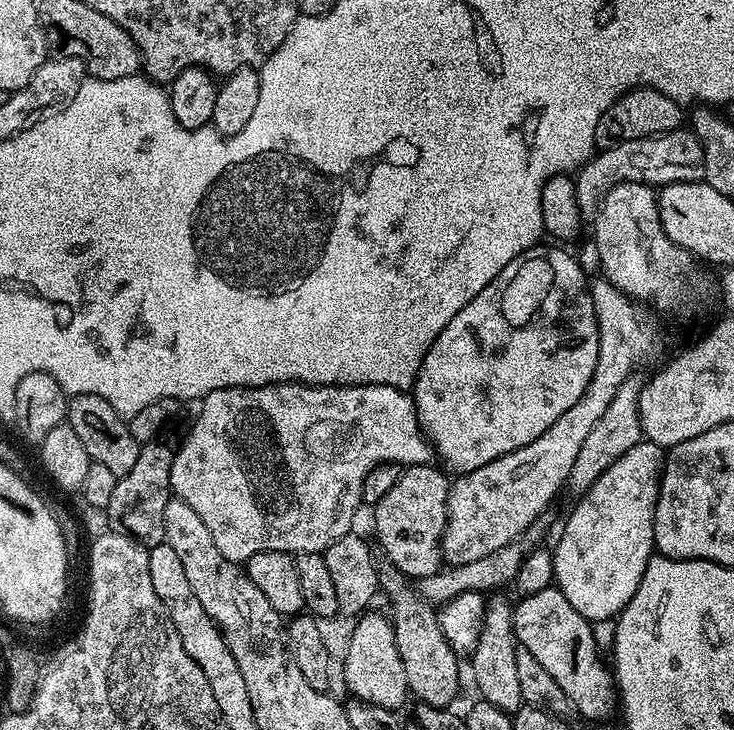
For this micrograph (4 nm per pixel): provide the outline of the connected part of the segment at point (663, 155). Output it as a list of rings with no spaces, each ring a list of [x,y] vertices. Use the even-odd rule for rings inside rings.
[[[681,126],[673,132],[667,132],[661,136],[650,138],[638,138],[630,142],[615,144],[613,148],[605,148],[597,151],[592,159],[586,161],[575,173],[576,201],[580,207],[581,217],[588,218],[599,209],[601,200],[605,194],[621,182],[638,182],[649,186],[663,186],[666,184],[681,184],[690,182],[695,184],[704,178],[704,142],[699,140],[696,133],[687,127]]]

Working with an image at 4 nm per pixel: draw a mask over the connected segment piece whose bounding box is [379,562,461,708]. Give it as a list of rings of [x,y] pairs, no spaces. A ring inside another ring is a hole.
[[[391,562],[385,563],[385,568],[383,565],[379,573],[379,591],[383,595],[385,592],[392,603],[390,619],[396,630],[398,654],[406,670],[409,693],[413,697],[417,696],[415,699],[421,704],[429,704],[435,708],[449,707],[460,688],[461,661],[442,634],[437,609],[429,604],[413,585],[412,588],[408,585],[411,584],[409,577],[397,570]]]

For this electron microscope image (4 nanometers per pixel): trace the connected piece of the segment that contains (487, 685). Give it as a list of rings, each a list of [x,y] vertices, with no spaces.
[[[492,594],[487,597],[486,618],[482,622],[482,634],[470,653],[472,660],[472,680],[476,683],[479,699],[490,702],[490,706],[498,706],[498,710],[514,714],[524,704],[522,698],[522,682],[518,682],[518,660],[516,658],[516,634],[512,630],[513,601],[508,601],[504,594]]]

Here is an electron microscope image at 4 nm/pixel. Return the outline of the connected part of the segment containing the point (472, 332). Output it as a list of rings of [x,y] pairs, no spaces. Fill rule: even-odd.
[[[540,247],[527,248],[506,265],[482,294],[470,298],[450,318],[422,358],[410,395],[435,459],[440,459],[449,473],[478,470],[478,466],[486,466],[546,434],[582,398],[594,366],[598,366],[598,322],[589,281],[584,281],[579,262],[563,252],[563,247]]]

